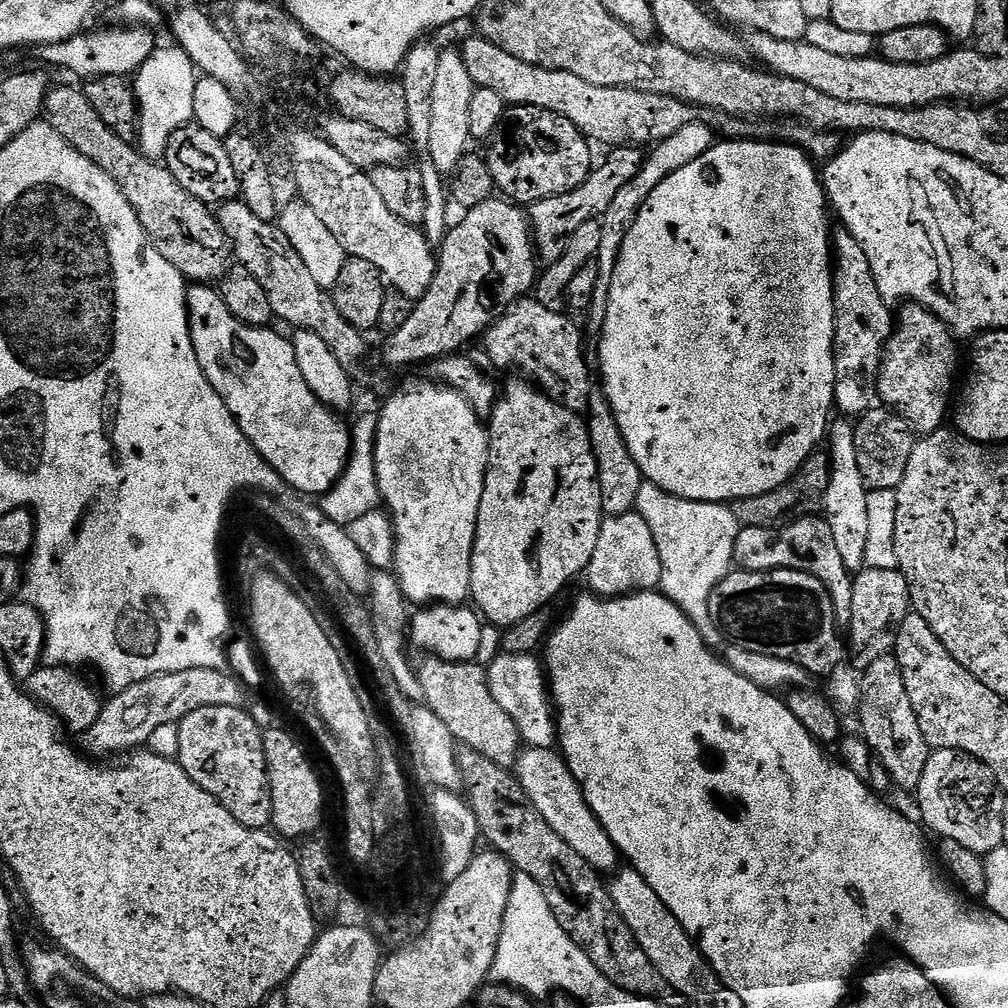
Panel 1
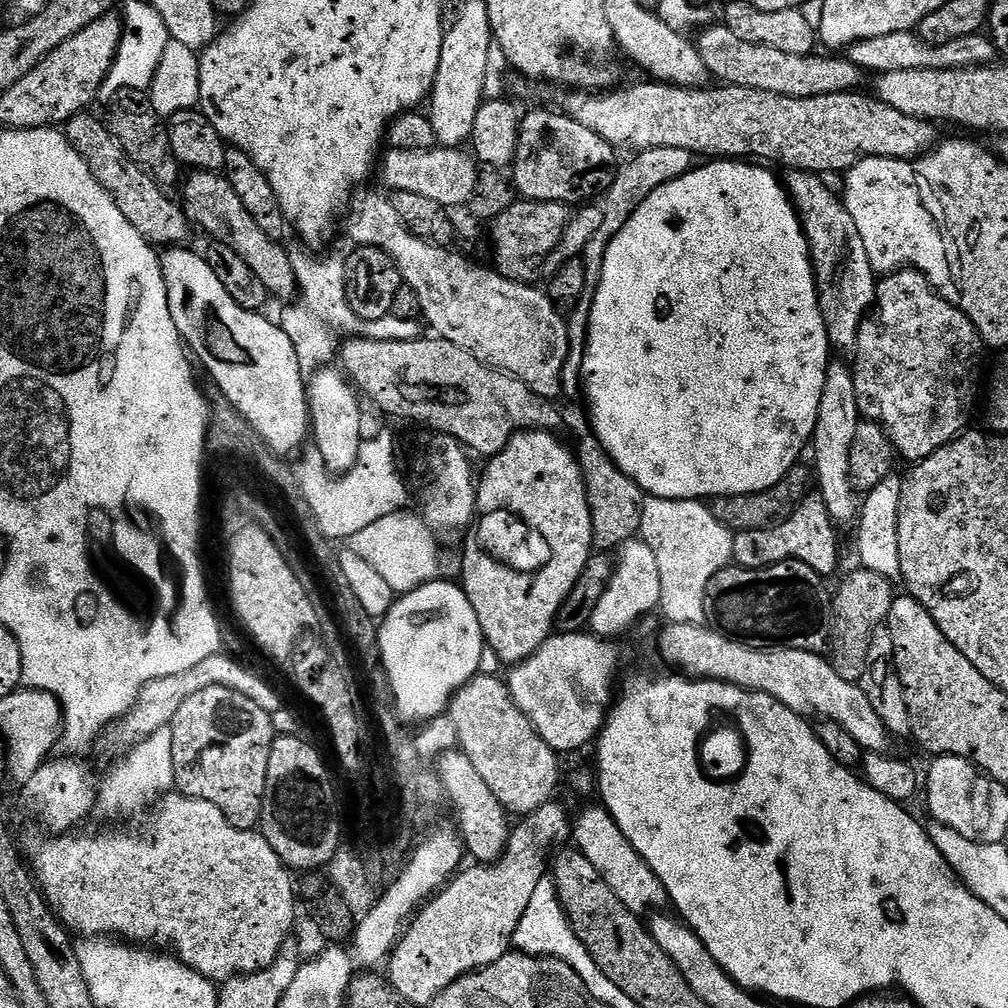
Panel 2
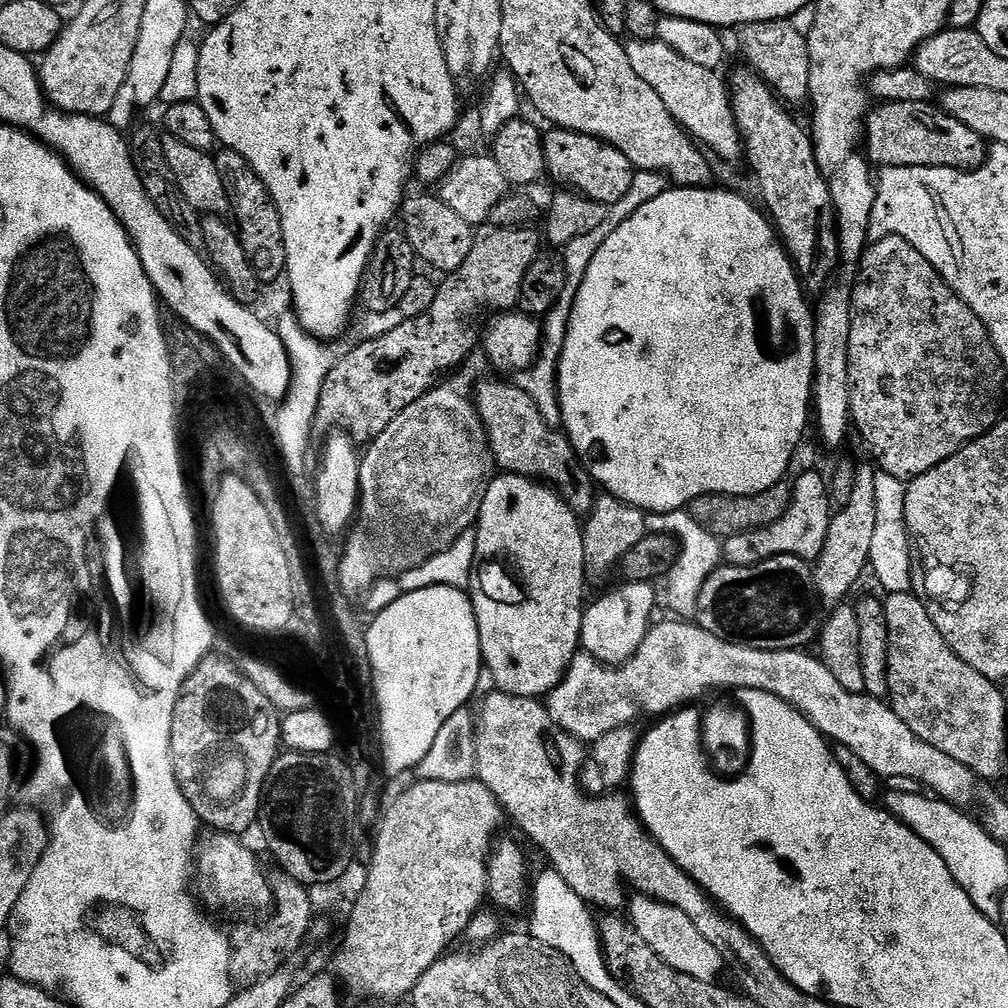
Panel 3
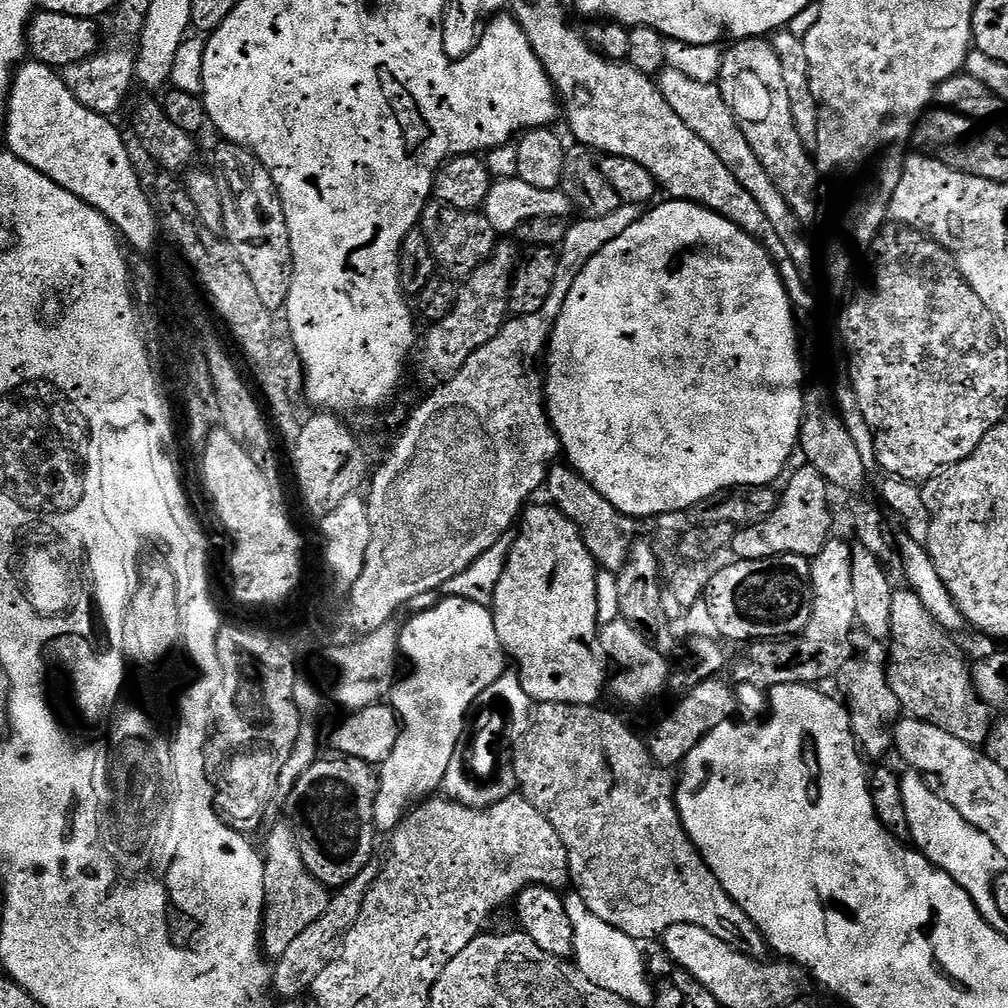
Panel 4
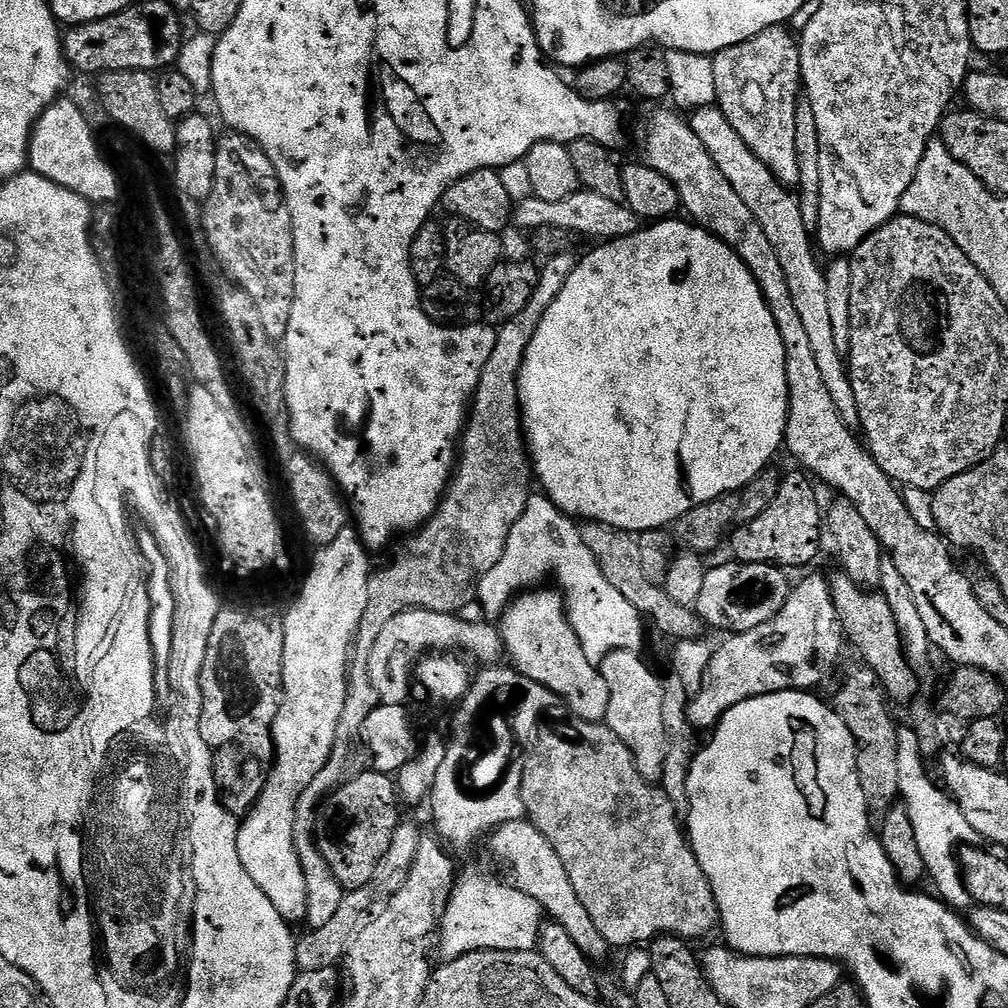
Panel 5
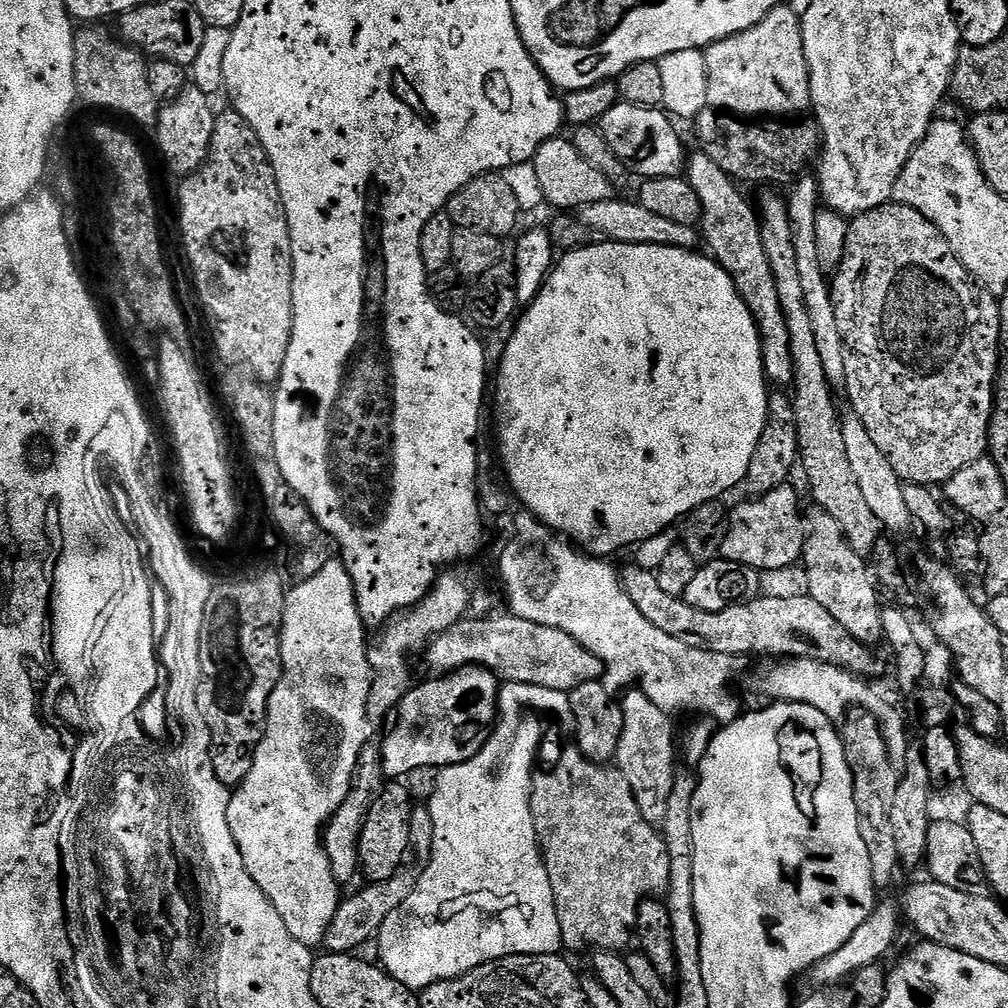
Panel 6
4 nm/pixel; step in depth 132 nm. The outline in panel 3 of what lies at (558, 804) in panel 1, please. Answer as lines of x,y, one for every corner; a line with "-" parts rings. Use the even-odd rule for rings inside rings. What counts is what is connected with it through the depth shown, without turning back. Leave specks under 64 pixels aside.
636,894
633,897
626,908
627,913
629,911
632,914
630,923
638,930
638,934
642,934
643,940
654,950
654,954
658,954
658,958
666,962
666,966
674,966
674,970
690,974
690,978
713,982
721,979
720,971
726,968
724,953
698,931
698,926
694,926
694,922
690,922
690,918
682,914
682,910
672,904
663,904
653,896

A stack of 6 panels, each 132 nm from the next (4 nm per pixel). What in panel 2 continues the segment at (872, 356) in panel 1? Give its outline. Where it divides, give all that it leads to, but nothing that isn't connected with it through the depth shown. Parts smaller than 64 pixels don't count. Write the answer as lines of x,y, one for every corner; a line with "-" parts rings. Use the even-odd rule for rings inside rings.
789,171
786,187
800,217
800,224
808,239
808,252
812,255
812,269
816,271
816,293
826,322
829,345
840,352
855,353
858,330
865,327
864,315
873,311
876,303
878,273
870,266
866,255
866,242
858,235
858,226
850,218
843,199
832,193
823,175
815,172

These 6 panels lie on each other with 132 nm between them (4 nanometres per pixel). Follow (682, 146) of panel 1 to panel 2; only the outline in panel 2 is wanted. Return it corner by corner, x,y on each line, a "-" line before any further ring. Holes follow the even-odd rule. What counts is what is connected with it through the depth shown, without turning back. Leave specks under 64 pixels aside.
662,146
658,150
646,150
637,152
631,158
619,165
616,170
614,182
608,187
608,191
602,200
604,217
602,227
594,233
594,238
586,242
586,250
583,254
584,265
586,266
586,290
582,290
582,298
578,298
578,306
574,306
572,312
567,313
568,321
568,357
566,358
566,369
579,370
586,354
586,342
588,341
588,327
590,326
590,310
594,302
594,294
600,285
602,278
602,262
606,258
606,250
612,239
630,222
634,210
658,190
658,186
666,186
666,182
674,182
682,178
694,167
694,153
690,150
678,150
674,146

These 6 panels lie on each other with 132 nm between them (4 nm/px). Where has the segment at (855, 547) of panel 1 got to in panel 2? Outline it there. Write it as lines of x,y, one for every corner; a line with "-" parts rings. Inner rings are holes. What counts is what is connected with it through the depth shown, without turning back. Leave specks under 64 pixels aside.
829,363
826,374
826,386
822,394
822,402
818,406
818,422
812,435
810,452
816,455
814,467
814,484
818,494
826,502
826,510
830,518
840,526
857,519
861,501
850,482
850,448
854,446
854,434
858,434
858,426
862,422
858,394
854,386
852,368
849,365

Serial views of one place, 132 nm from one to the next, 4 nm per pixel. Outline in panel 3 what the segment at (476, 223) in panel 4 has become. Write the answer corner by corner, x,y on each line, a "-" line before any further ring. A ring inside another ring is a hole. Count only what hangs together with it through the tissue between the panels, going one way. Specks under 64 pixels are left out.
409,195
400,205
398,213
399,223
402,225
404,237
414,246
417,257
424,260
432,268
437,268
440,274
451,274
460,269
462,262
470,255
470,246
474,246
476,237
473,225
461,218
455,210
450,210
446,202
442,202
439,195
412,196

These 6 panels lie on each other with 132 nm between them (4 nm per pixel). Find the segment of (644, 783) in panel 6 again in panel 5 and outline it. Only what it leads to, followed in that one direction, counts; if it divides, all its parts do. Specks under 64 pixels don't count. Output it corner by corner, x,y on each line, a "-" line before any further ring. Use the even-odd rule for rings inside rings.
611,652
601,664
600,673
609,687
609,706
604,715
608,728
622,738
622,742
630,750
634,766
638,766
638,774
642,778
659,782
662,778
662,762
666,762
666,734
669,725
664,725
664,688
660,680
644,665
643,655
634,652

